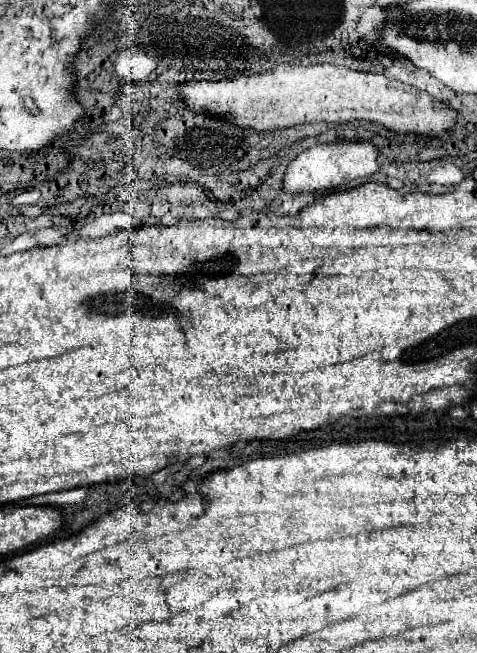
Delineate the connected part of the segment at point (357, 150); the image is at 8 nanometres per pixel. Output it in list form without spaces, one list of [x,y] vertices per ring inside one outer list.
[[[346,140],[334,144],[316,144],[302,154],[298,154],[284,174],[284,190],[286,192],[324,192],[338,190],[350,184],[356,178],[376,174],[380,170],[378,162],[380,150],[366,140]]]

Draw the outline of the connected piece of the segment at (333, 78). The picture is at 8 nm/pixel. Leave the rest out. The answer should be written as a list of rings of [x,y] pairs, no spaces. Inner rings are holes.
[[[282,62],[272,70],[242,76],[236,80],[200,80],[180,84],[180,102],[192,112],[208,112],[218,118],[232,116],[240,128],[256,132],[272,132],[308,122],[350,122],[370,120],[392,132],[442,136],[456,124],[458,112],[444,102],[434,100],[422,90],[414,90],[398,80],[380,74],[356,72],[344,66],[312,64],[300,66]]]

